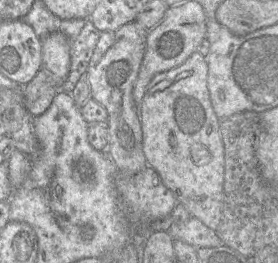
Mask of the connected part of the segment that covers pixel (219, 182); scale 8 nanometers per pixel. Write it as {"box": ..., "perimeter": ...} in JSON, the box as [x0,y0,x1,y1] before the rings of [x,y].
{"box":[139,51,224,230],"perimeter":[[[198,51],[180,66],[156,74],[147,86],[139,105],[143,135],[143,153],[147,165],[161,177],[163,184],[184,205],[191,216],[215,230],[222,216],[224,186],[224,145],[220,135],[220,119],[210,101],[207,85],[208,64]]]}

